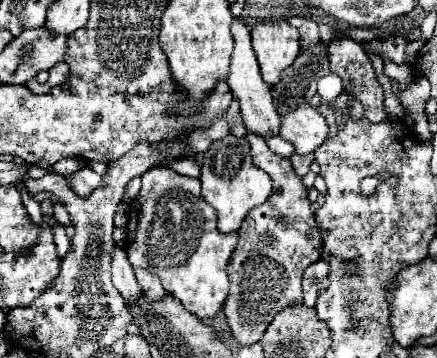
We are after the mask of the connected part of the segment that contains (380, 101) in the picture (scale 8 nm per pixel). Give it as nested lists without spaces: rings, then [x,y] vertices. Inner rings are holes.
[[[332,35],[332,41],[328,45],[328,59],[330,59],[330,71],[336,73],[340,79],[342,79],[342,85],[344,85],[344,91],[348,91],[352,97],[356,97],[362,107],[364,107],[364,117],[370,121],[370,123],[380,123],[386,119],[386,113],[384,113],[384,89],[382,85],[378,83],[378,77],[376,77],[376,71],[366,55],[366,51],[362,49],[360,43],[352,41],[350,37],[344,37],[344,35]]]

